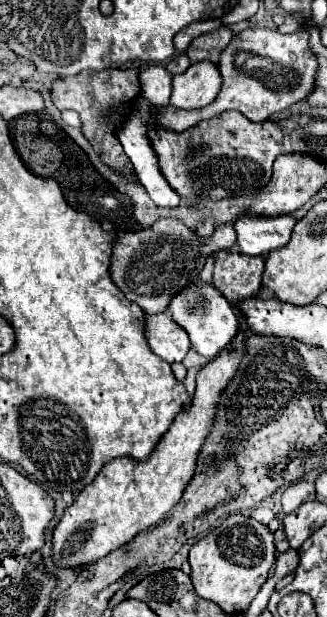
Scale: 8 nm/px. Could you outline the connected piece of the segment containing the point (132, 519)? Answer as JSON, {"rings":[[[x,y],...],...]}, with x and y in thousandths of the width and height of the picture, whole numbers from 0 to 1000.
{"rings":[[[731,504],[731,540],[706,553],[706,562],[676,569],[651,585],[615,595],[602,605],[602,627],[590,650],[566,660],[492,708],[456,744],[407,747],[401,741],[358,741],[315,754],[309,767],[235,802],[223,818],[199,825],[193,841],[162,861],[162,906],[187,919],[248,919],[284,912],[327,896],[394,880],[419,864],[474,851],[566,796],[566,786],[590,776],[590,760],[602,757],[602,731],[639,708],[651,692],[651,669],[664,669],[664,650],[706,621],[725,592],[749,575],[749,540],[761,527],[749,511]]]}

